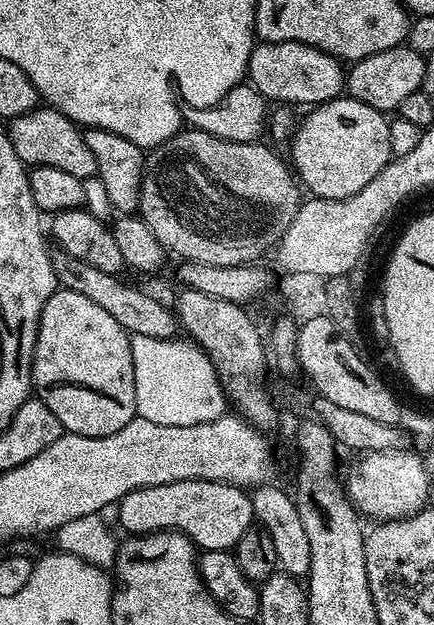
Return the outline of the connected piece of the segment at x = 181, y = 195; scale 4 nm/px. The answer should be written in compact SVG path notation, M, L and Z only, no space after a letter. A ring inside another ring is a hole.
M184 128L145 157L138 214L165 251L173 250L177 259L189 262L243 266L255 263L267 250L269 253L275 247L300 210L301 187L289 163L285 159L284 163L264 145L260 142L227 142L195 128Z

